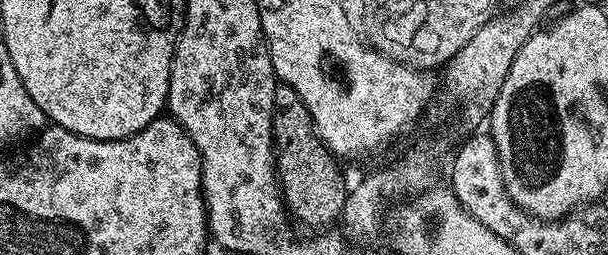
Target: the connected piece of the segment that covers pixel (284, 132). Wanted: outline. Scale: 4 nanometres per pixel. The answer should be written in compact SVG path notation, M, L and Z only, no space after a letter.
M284 84L274 85L273 88L273 153L277 159L277 180L281 184L281 197L285 199L285 209L294 219L298 218L305 226L310 226L310 231L321 232L338 221L341 210L345 207L347 185L341 175L338 159L334 158L313 127L311 112L307 112L307 104L299 100L299 92L295 88Z

